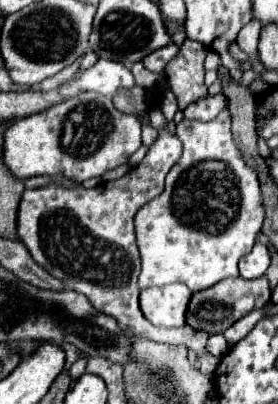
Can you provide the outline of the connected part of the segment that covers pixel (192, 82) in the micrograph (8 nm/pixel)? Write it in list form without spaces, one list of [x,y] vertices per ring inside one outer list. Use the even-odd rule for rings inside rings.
[[[186,40],[180,46],[178,60],[166,68],[168,84],[174,88],[174,94],[178,96],[180,110],[188,104],[206,98],[208,86],[204,84],[204,60],[209,51],[208,46],[194,40]]]

